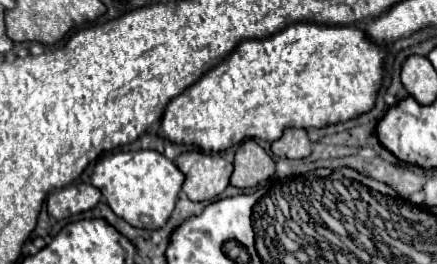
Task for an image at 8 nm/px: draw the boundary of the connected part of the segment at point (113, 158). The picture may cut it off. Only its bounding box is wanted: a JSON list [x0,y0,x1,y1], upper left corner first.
[91,150,185,230]

